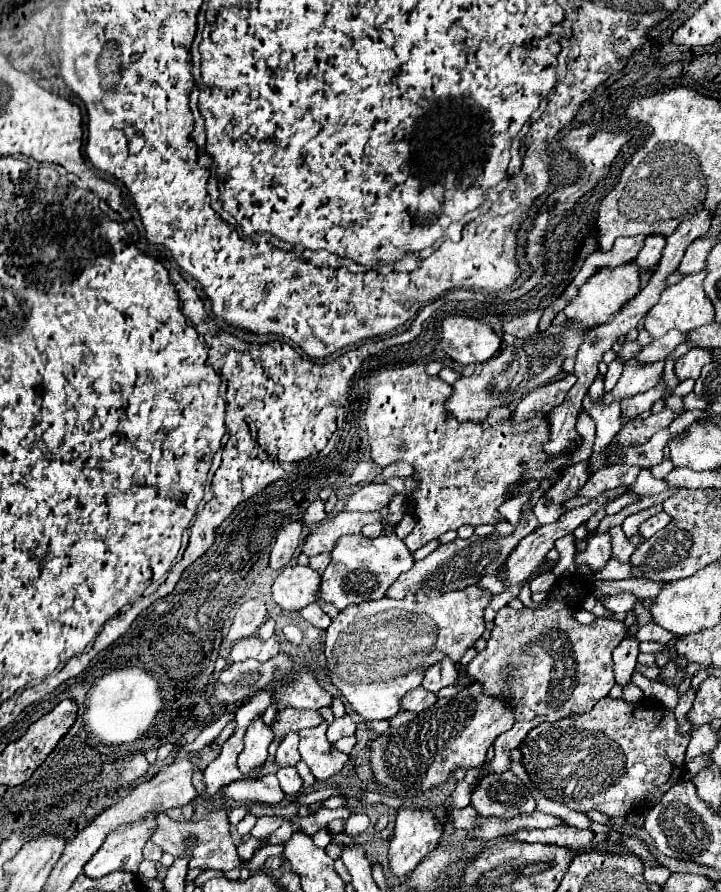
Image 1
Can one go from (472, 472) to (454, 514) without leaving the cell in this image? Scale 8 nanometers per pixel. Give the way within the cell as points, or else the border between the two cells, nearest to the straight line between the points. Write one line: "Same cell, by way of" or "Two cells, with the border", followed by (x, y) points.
Same cell, by way of (470, 484), (468, 497), (454, 509)

